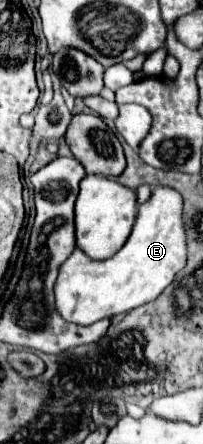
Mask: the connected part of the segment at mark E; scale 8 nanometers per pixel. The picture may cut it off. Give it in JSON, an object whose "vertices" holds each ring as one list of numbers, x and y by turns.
{"vertices":[[156,185,150,199,138,205,134,229,116,255,110,259,92,261,82,249,74,249,58,273,54,291,62,317,78,325,90,325,156,299,186,265,182,203,184,199,174,187]]}

